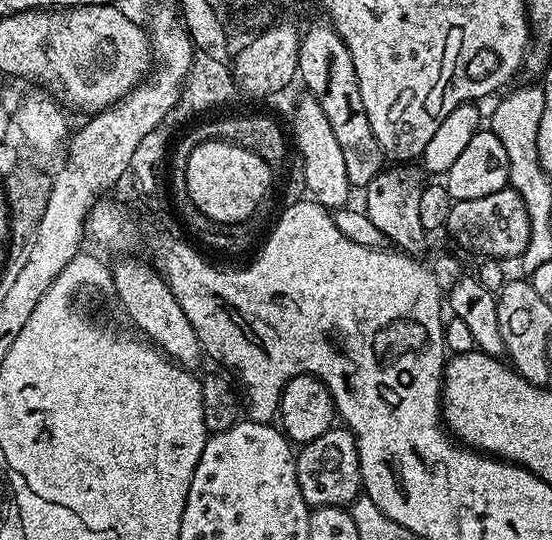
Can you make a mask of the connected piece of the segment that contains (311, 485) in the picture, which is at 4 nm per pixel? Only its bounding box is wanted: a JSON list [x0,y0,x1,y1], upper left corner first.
[296,425,362,507]

